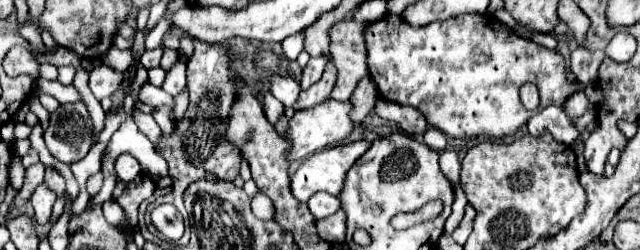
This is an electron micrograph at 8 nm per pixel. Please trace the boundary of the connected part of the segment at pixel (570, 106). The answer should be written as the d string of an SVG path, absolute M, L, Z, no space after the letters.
M577 91L577 93L571 95L569 101L567 101L567 113L569 113L569 117L571 117L571 119L579 117L579 115L587 109L587 105L589 105L587 95L585 95L583 91Z

